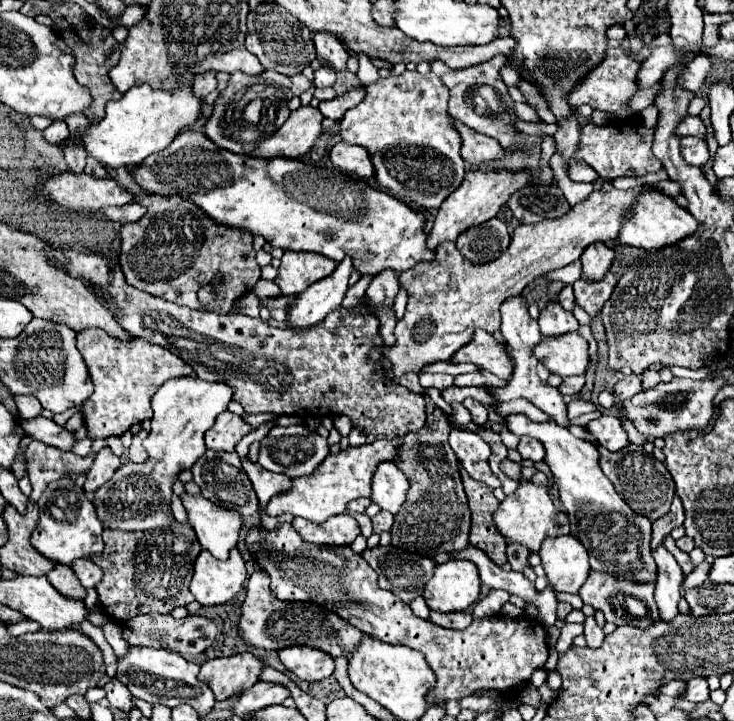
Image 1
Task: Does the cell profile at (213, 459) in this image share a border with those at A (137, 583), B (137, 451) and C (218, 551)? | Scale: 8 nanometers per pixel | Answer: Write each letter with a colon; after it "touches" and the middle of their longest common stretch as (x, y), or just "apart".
A: apart
B: apart
C: touches (220, 505)

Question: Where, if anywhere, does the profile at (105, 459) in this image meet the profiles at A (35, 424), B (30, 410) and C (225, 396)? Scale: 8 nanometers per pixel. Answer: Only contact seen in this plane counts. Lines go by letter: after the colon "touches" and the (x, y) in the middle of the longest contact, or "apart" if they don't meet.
A: apart
B: apart
C: touches (108, 480)

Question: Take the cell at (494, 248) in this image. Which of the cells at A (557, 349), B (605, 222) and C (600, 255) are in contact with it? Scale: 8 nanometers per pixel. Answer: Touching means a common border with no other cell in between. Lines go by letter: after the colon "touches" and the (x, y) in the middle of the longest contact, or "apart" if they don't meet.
A: apart
B: touches (487, 261)
C: apart

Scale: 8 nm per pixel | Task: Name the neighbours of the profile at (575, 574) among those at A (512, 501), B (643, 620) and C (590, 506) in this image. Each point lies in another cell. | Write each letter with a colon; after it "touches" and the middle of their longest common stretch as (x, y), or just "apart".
A: touches (551, 536)
B: touches (583, 583)
C: touches (584, 547)

